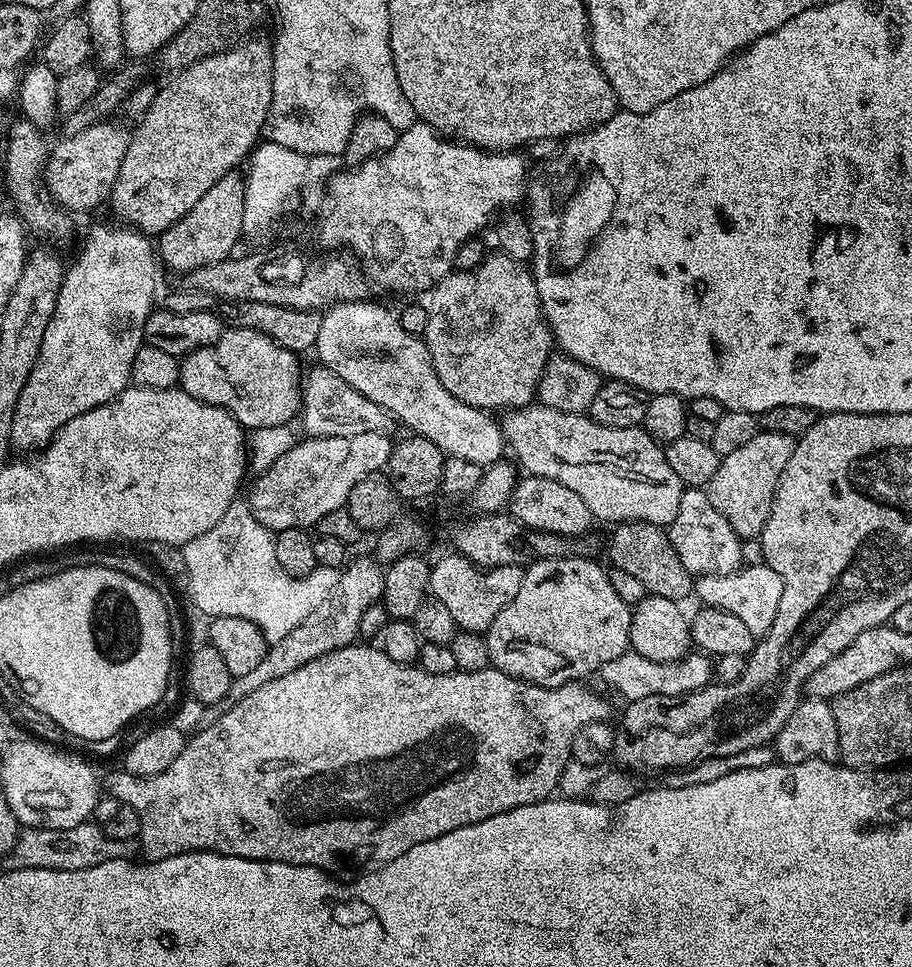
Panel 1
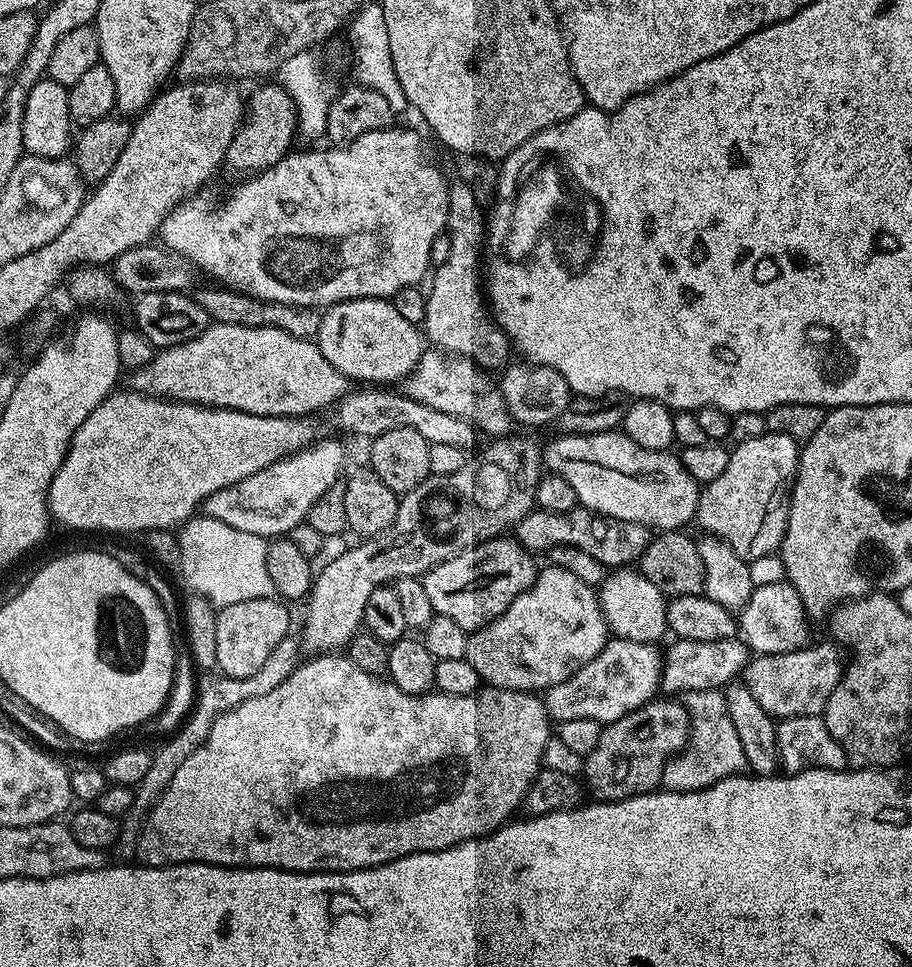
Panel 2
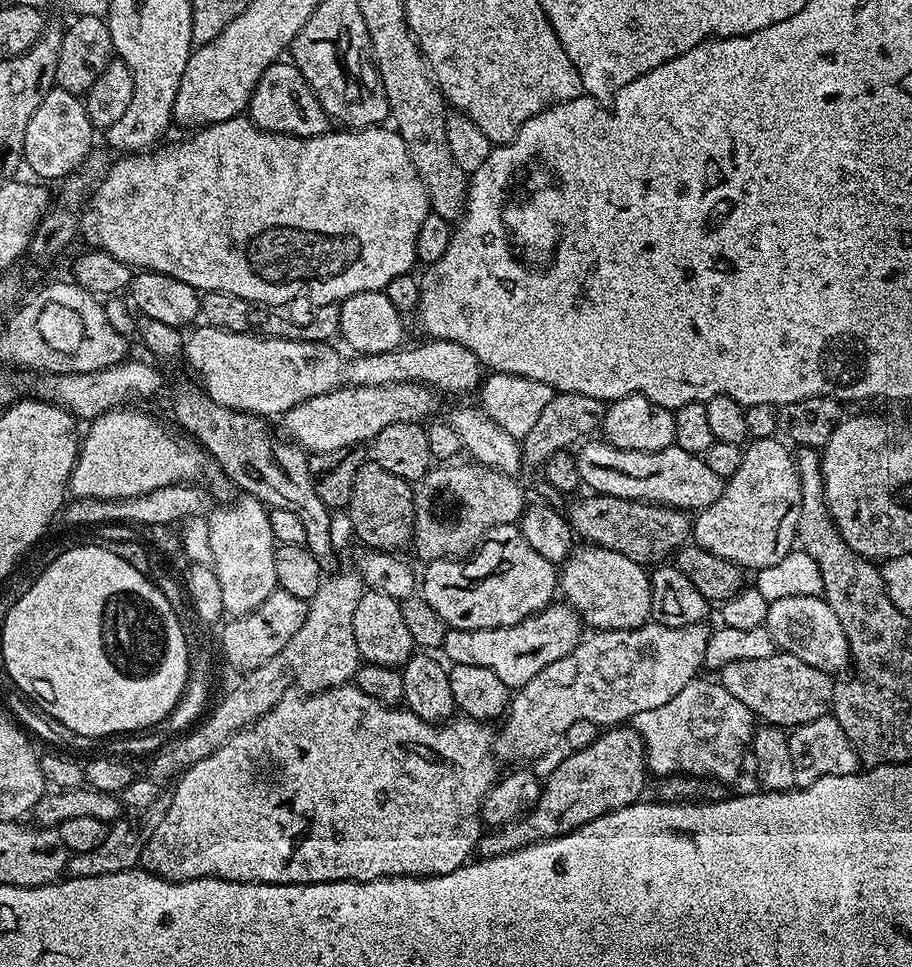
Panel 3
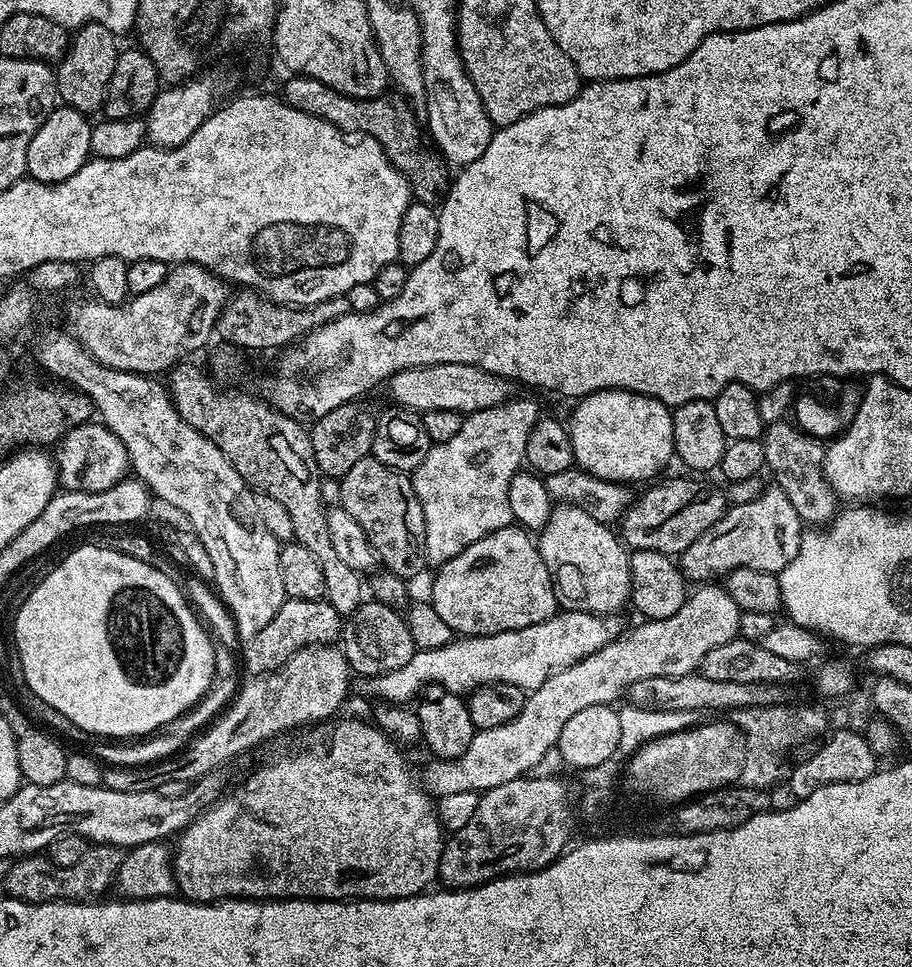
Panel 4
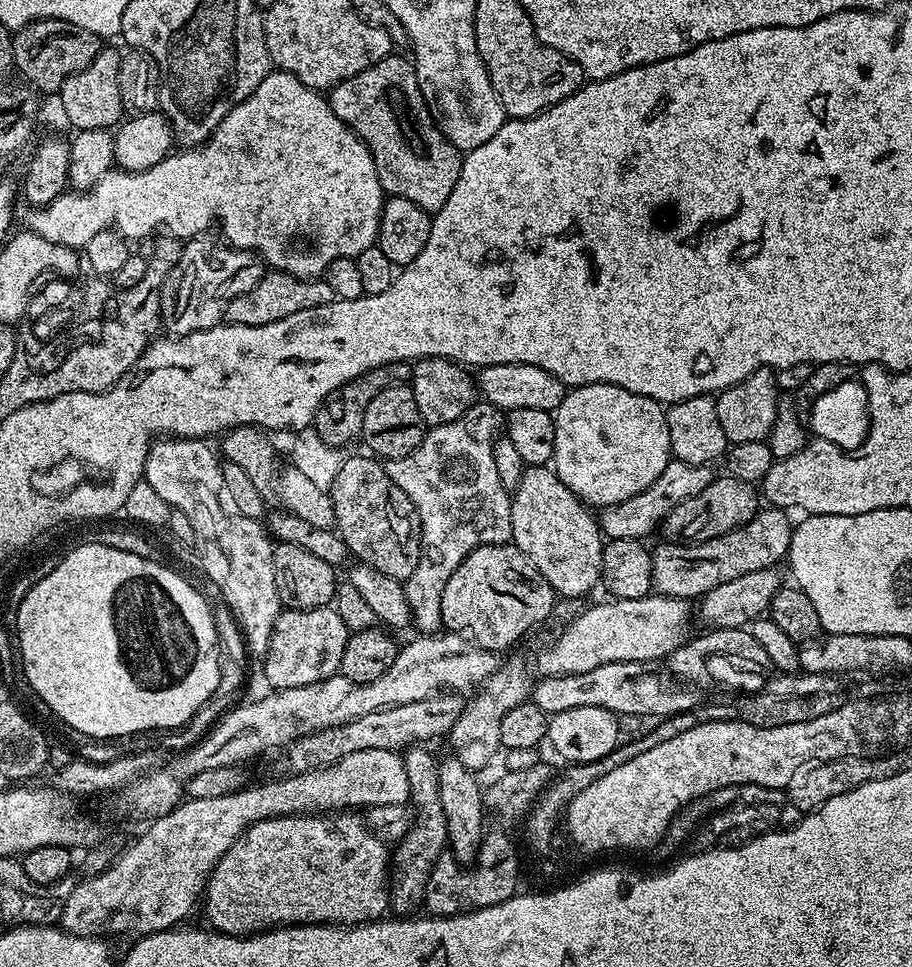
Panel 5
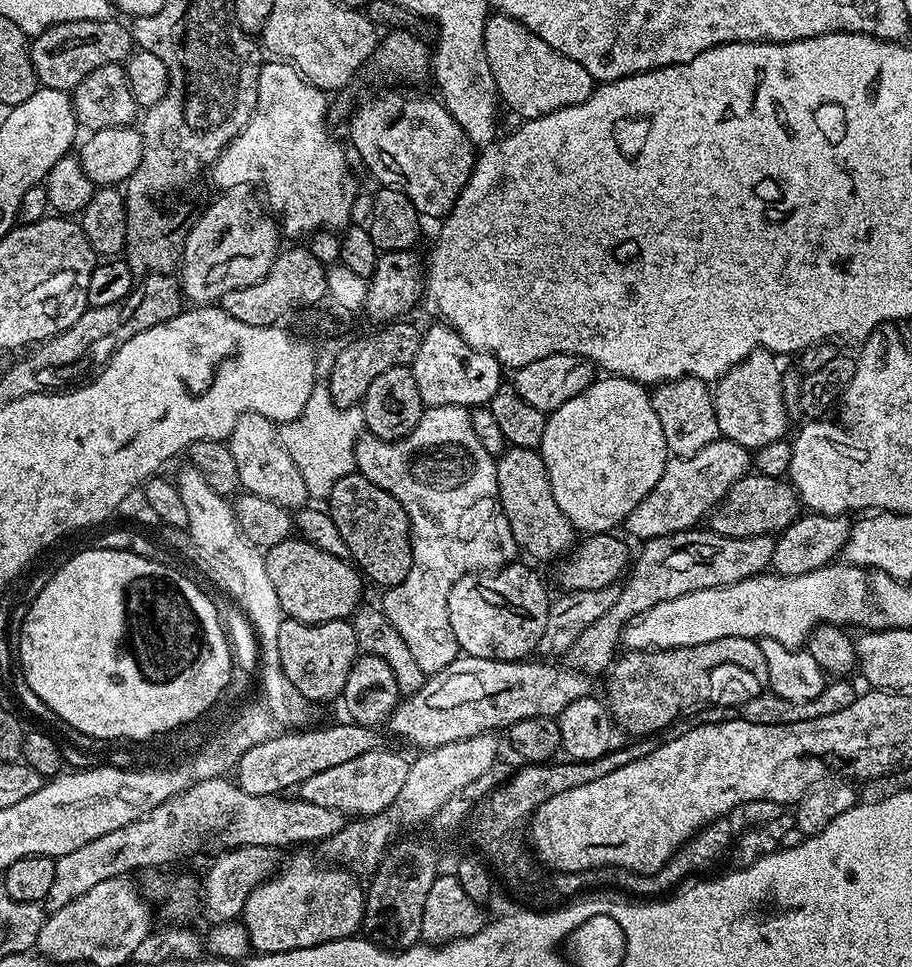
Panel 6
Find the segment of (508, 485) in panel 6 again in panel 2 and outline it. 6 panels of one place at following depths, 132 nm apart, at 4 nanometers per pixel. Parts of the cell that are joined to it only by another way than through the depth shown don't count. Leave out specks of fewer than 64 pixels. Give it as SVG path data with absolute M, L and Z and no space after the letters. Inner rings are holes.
M616 570L599 585L600 609L613 637L629 639L630 642L656 644L668 632L666 610L668 600L663 592L638 570Z

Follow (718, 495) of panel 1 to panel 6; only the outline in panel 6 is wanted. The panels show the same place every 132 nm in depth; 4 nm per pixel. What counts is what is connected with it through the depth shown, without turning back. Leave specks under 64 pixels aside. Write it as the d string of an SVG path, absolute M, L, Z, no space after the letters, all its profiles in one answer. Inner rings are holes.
M711 530L700 531L675 532L643 541L644 553L637 560L635 557L614 606L602 618L587 625L567 651L567 659L572 659L571 667L585 674L603 673L617 659L616 647L621 647L624 627L658 606L658 602L670 602L670 598L682 598L682 594L694 590L717 588L759 576L771 565L776 546L772 536L720 536Z

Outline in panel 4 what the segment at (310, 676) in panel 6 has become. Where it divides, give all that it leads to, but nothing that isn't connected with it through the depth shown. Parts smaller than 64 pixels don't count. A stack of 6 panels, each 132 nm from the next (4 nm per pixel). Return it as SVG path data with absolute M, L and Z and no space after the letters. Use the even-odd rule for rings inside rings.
M285 599L283 605L272 618L243 645L244 660L242 656L242 668L248 671L249 677L263 676L266 672L273 672L290 659L295 652L300 652L314 644L327 644L335 641L342 632L342 617L330 606L327 600L293 600Z

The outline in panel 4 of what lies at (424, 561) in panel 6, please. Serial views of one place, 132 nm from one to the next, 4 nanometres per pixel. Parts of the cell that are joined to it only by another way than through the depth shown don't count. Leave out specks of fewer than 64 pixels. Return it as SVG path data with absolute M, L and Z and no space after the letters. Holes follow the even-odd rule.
M518 396L506 399L498 406L465 415L462 430L458 430L458 434L454 434L450 442L432 444L426 458L422 458L416 471L411 473L412 485L418 494L418 502L422 502L426 520L424 550L429 565L445 564L447 560L466 550L466 546L478 542L478 538L486 533L502 530L513 523L508 501L510 478L514 478L514 474L521 471L525 463L526 442L538 419L535 402L528 396Z

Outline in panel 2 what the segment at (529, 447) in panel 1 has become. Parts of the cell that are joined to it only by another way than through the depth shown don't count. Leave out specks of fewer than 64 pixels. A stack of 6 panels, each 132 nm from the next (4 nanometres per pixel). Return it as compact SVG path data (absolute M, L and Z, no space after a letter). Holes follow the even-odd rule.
M425 350L420 355L418 366L402 382L402 392L414 402L422 402L426 406L434 406L434 410L442 410L444 414L469 420L488 438L504 438L513 431L514 421L508 412L504 395L500 393L499 383L488 376L491 375L485 369L465 356ZM613 430L598 434L560 434L553 444L544 444L542 460L548 464L555 475L566 478L570 486L574 486L577 501L592 512L610 518L618 518L622 522L638 522L650 530L680 530L684 524L692 524L696 519L696 507L700 501L701 485L682 466L679 455L671 451L655 452L638 446L623 431Z

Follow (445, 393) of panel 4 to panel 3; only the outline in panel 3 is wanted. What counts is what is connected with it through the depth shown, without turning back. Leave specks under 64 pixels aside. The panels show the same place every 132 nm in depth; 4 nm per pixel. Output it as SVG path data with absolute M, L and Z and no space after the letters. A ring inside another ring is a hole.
M383 384L339 388L303 400L298 406L284 413L283 435L308 454L332 452L343 448L347 443L367 445L378 433L386 430L386 426L394 426L394 422L427 421L429 419L427 416L436 408L436 399L438 399L437 393L426 384Z

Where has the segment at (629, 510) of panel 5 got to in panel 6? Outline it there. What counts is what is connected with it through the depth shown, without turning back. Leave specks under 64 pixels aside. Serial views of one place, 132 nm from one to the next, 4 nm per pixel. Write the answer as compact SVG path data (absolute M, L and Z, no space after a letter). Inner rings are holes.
M717 438L710 442L698 454L693 456L672 456L666 462L662 470L662 478L630 510L630 514L624 519L623 531L628 531L630 535L637 536L640 542L653 540L656 536L669 536L675 532L687 532L695 529L700 519L707 517L717 504L721 503L724 495L750 472L750 452L749 449L738 446L738 442Z

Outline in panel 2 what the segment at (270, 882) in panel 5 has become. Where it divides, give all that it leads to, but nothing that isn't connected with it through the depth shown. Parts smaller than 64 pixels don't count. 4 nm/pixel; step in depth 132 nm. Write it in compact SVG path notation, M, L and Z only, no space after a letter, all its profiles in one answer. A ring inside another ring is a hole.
M320 654L308 659L292 671L282 686L274 686L274 690L258 694L258 698L250 698L242 706L222 714L214 722L206 742L178 766L178 774L170 778L168 789L157 798L139 829L134 852L137 857L140 855L141 865L167 868L170 864L221 864L223 868L281 868L287 872L356 872L410 854L441 852L467 840L479 840L517 815L540 772L546 746L554 736L553 721L539 695L484 686L474 694L461 696L435 690L415 696L398 690L387 678L366 674L347 655Z

